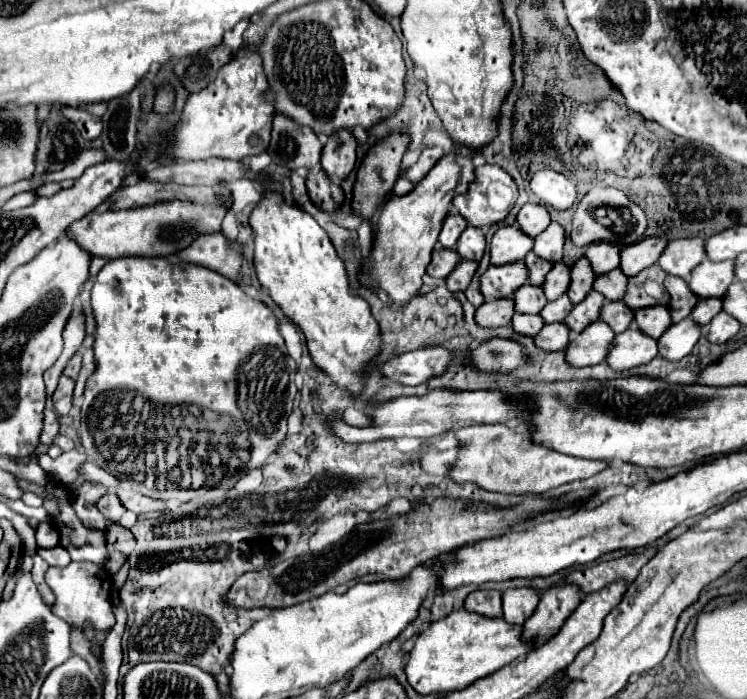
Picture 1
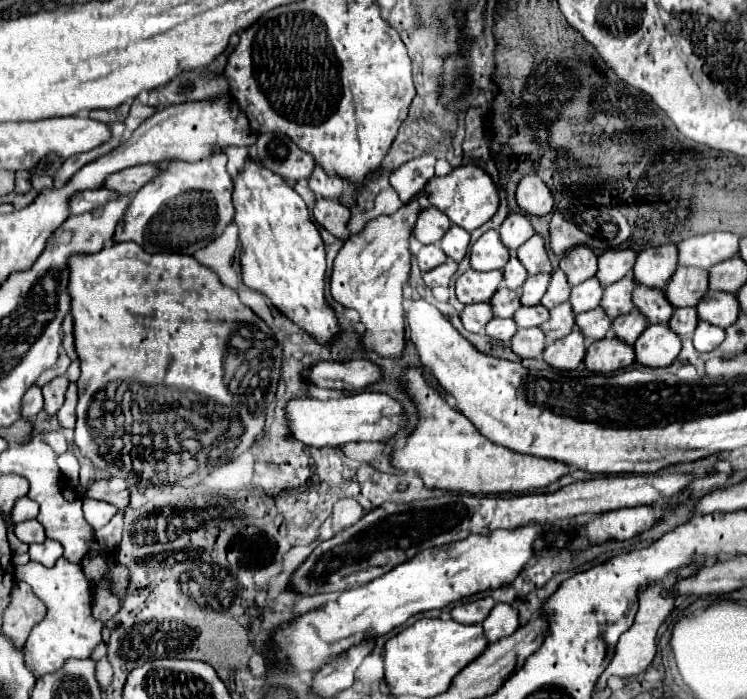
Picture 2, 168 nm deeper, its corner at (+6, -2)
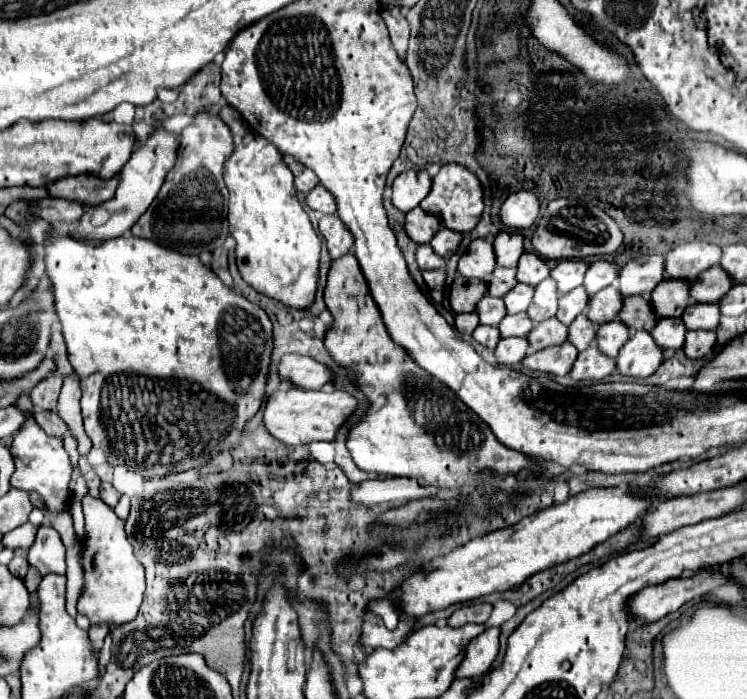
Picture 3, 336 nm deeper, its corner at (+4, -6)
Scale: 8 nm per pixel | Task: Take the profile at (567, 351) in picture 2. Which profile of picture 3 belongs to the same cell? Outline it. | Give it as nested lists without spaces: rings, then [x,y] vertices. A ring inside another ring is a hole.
[[[564,342],[556,348],[546,348],[534,354],[528,354],[522,360],[522,366],[534,372],[546,372],[552,376],[566,376],[568,368],[572,368],[572,360],[576,360],[578,352],[572,348],[572,344]]]

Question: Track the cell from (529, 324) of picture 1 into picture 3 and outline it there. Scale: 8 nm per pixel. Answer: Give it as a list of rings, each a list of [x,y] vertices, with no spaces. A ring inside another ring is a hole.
[[[478,326],[474,332],[472,332],[474,340],[486,348],[496,348],[496,344],[500,342],[500,334],[498,334],[498,328],[488,328],[488,326]]]

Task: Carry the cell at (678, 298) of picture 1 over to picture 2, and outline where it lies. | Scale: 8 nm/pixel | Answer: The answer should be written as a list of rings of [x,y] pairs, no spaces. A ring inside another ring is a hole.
[[[638,286],[634,290],[634,304],[652,324],[668,322],[674,312],[674,306],[666,300],[666,292],[662,288]]]

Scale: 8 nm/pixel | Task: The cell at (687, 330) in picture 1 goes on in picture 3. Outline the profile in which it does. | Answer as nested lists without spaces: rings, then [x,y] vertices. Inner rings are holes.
[[[636,332],[630,340],[620,348],[616,356],[616,370],[622,376],[648,378],[658,366],[664,362],[664,350],[656,348],[656,342],[648,332]]]

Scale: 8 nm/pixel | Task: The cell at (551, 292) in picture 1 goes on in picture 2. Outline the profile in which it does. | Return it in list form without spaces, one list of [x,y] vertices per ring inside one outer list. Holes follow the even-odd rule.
[[[540,272],[540,274],[528,276],[524,282],[524,290],[520,290],[522,304],[524,306],[538,304],[542,300],[542,296],[546,294],[548,284],[550,284],[550,272]]]

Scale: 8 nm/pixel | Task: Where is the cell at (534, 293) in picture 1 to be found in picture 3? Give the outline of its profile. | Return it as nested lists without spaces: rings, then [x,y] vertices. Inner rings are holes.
[[[484,296],[476,304],[476,312],[478,312],[480,324],[486,324],[486,326],[498,326],[500,320],[506,316],[502,298],[492,298],[492,296]]]

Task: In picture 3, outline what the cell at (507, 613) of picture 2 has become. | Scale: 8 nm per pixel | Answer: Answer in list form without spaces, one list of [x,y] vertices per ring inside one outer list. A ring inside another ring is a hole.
[[[490,626],[480,636],[476,636],[476,640],[468,644],[464,652],[464,660],[456,668],[454,678],[460,680],[460,678],[472,678],[472,676],[486,674],[500,648],[498,636],[500,636],[500,628],[496,626]]]

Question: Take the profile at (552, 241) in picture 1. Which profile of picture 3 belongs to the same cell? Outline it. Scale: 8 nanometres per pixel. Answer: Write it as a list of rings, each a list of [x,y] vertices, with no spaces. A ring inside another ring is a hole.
[[[526,252],[520,256],[518,260],[518,268],[516,268],[516,280],[522,282],[522,284],[528,284],[528,286],[536,286],[540,284],[540,280],[548,278],[550,276],[550,268],[546,266],[546,262],[536,256],[534,252]]]

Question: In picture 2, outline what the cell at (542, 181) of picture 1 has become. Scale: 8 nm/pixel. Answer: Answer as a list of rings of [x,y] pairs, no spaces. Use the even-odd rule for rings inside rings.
[[[524,176],[516,190],[516,202],[528,214],[550,214],[554,210],[554,194],[538,176]]]

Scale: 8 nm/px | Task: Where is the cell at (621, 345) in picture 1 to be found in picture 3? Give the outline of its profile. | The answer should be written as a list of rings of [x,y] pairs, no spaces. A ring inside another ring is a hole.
[[[590,346],[588,350],[578,354],[568,376],[572,380],[602,380],[610,376],[614,370],[616,370],[616,360],[600,356],[600,352],[596,352],[596,346]]]

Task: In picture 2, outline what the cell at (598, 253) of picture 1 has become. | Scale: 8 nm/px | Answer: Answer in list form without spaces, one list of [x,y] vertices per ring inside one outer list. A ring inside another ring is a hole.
[[[580,244],[578,248],[572,248],[562,256],[560,268],[566,272],[570,284],[576,286],[598,272],[598,256],[594,254],[592,248]]]

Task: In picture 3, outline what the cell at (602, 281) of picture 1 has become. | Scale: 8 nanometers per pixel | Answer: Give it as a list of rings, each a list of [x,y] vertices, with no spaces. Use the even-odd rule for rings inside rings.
[[[576,288],[564,296],[560,296],[558,300],[558,312],[556,312],[556,318],[562,322],[562,324],[570,324],[580,312],[586,310],[588,306],[588,294],[584,292],[584,288]]]

